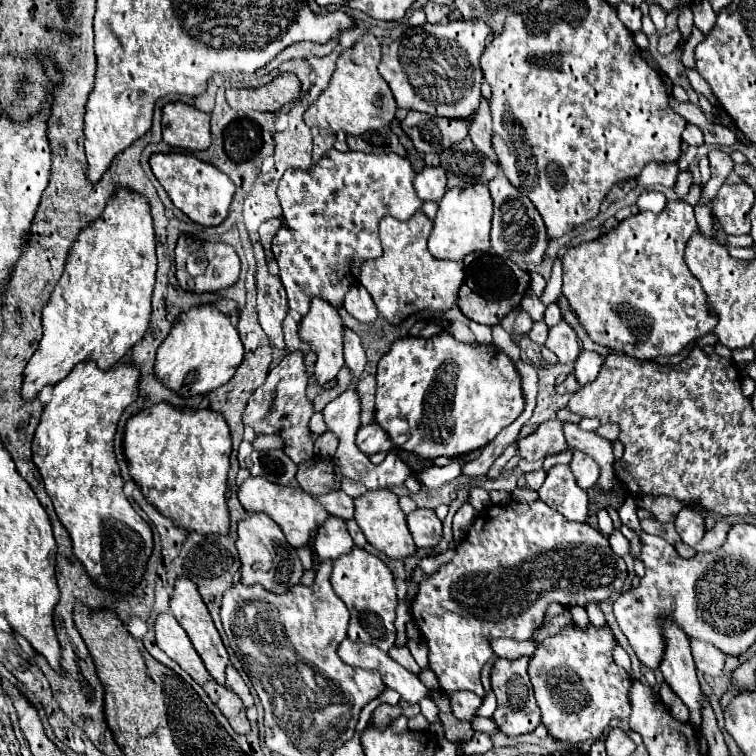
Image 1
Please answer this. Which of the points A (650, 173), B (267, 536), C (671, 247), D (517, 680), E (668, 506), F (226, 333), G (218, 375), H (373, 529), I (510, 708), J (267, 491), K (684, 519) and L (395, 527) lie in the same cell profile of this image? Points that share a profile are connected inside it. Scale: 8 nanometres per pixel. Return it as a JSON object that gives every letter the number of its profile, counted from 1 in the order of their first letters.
{"A":1,"B":2,"C":3,"D":4,"E":5,"F":6,"G":6,"H":7,"I":4,"J":8,"K":9,"L":7}

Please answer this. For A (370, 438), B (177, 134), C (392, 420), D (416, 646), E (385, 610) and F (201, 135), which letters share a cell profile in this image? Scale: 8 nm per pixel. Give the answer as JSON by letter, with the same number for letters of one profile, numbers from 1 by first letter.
{"A":1,"B":2,"C":3,"D":4,"E":5,"F":2}

